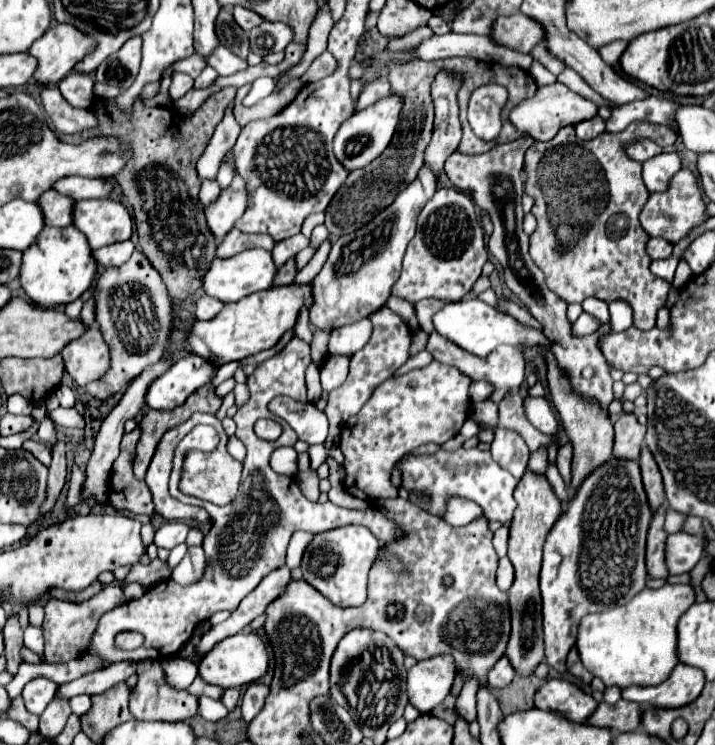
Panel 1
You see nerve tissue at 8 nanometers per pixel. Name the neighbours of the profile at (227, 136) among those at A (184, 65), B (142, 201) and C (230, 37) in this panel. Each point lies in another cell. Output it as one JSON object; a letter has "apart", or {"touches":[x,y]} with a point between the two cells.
{"A":"apart","B":{"touches":[208,143]},"C":"apart"}

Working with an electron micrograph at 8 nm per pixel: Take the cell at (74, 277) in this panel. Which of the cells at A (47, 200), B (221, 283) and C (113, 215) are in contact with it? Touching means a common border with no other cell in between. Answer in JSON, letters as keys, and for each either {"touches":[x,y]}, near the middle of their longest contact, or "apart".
{"A":{"touches":[59,226]},"B":"apart","C":{"touches":[83,235]}}

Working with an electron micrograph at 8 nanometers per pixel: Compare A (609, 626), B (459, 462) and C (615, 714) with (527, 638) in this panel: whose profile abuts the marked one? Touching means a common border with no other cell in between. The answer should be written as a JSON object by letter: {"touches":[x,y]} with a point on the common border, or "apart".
{"A":"apart","B":{"touches":[515,501]},"C":"apart"}

